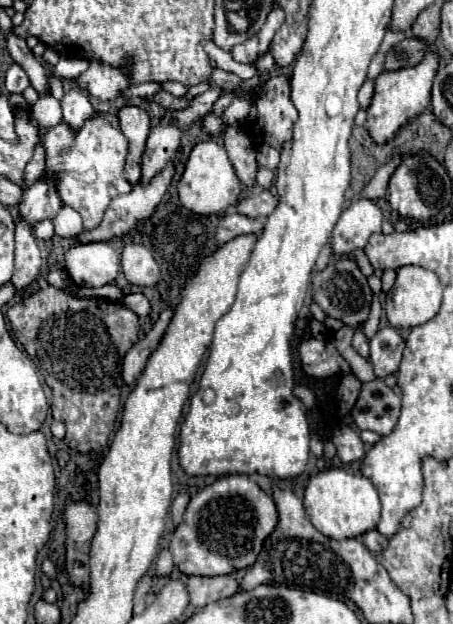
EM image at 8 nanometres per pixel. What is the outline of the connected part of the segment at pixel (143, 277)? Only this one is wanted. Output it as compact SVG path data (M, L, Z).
M128 243L124 249L122 249L122 255L120 255L120 265L122 265L122 271L126 275L126 279L132 283L132 285L138 285L138 287L150 287L158 281L160 277L160 267L158 263L154 261L152 253L144 247L144 245L136 245L136 243Z

